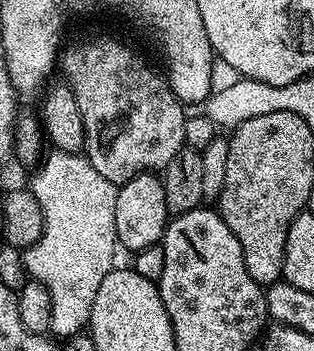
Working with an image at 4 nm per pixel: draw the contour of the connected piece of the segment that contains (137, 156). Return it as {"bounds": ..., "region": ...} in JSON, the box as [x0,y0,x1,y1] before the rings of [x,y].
{"bounds":[59,37,187,187],"region":[[[93,37],[90,41],[85,41],[82,45],[64,46],[63,52],[59,57],[59,69],[65,72],[64,80],[72,89],[75,99],[79,103],[79,115],[83,115],[83,127],[85,128],[85,147],[84,152],[87,158],[92,163],[96,171],[111,183],[118,187],[125,185],[131,178],[140,173],[148,173],[150,171],[164,171],[171,163],[171,159],[175,159],[175,155],[185,145],[185,119],[187,116],[186,106],[181,102],[176,95],[173,94],[173,89],[169,85],[168,80],[164,76],[161,77],[132,49],[129,45],[124,45],[121,41],[116,41],[113,37]]]}

